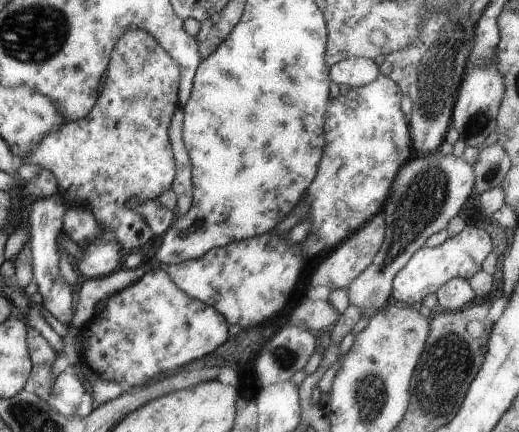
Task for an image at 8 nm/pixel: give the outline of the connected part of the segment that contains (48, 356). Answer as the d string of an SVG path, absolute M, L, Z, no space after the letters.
M28 328L27 340L33 369L24 389L46 401L57 377L52 375L52 365L57 359L57 351L35 328Z

